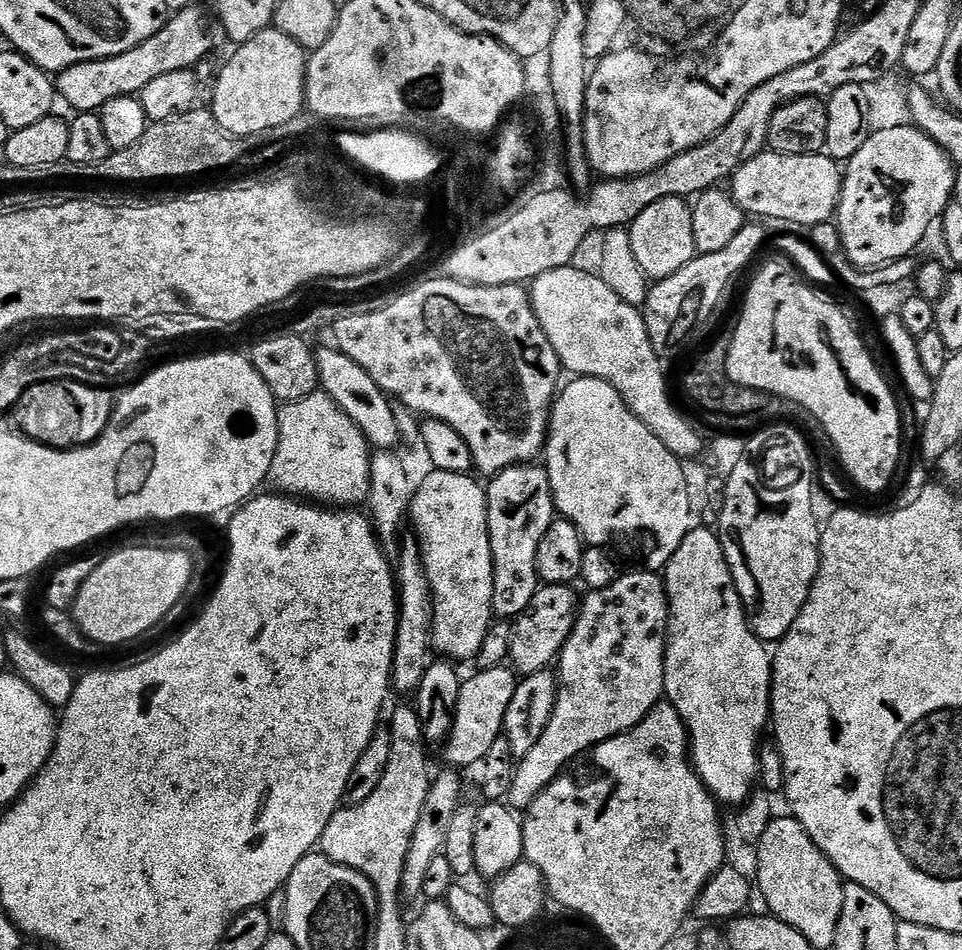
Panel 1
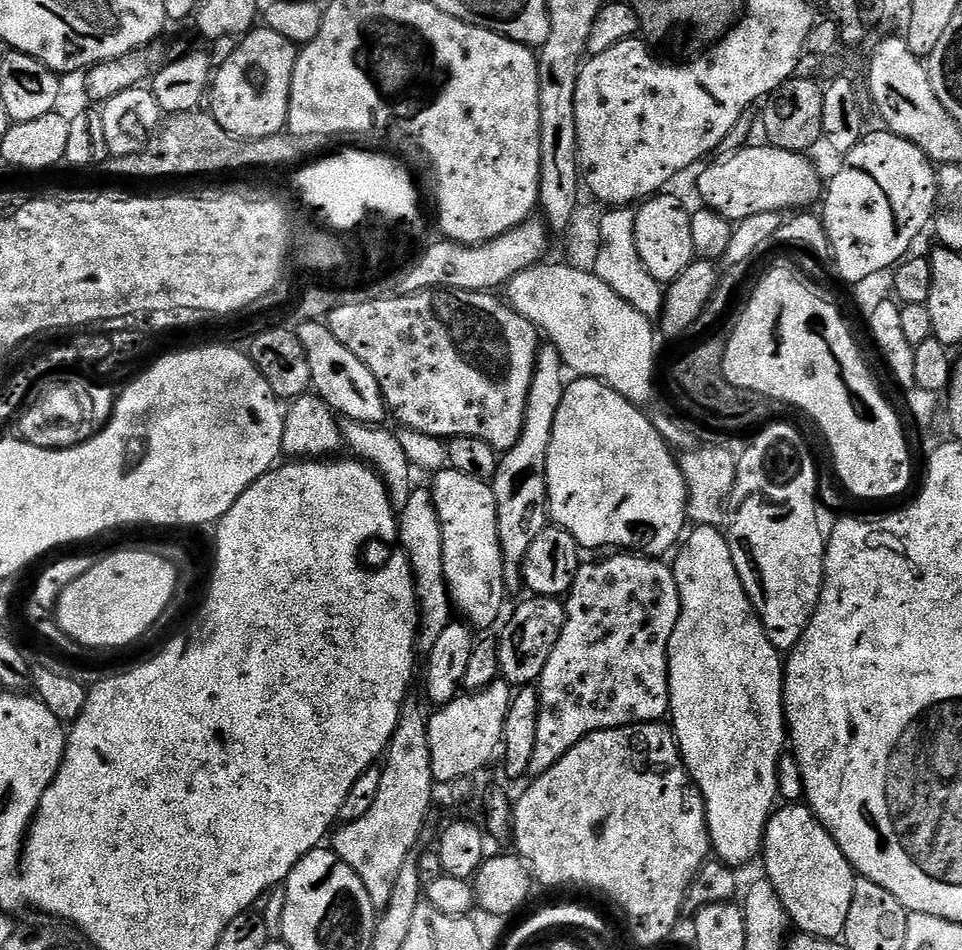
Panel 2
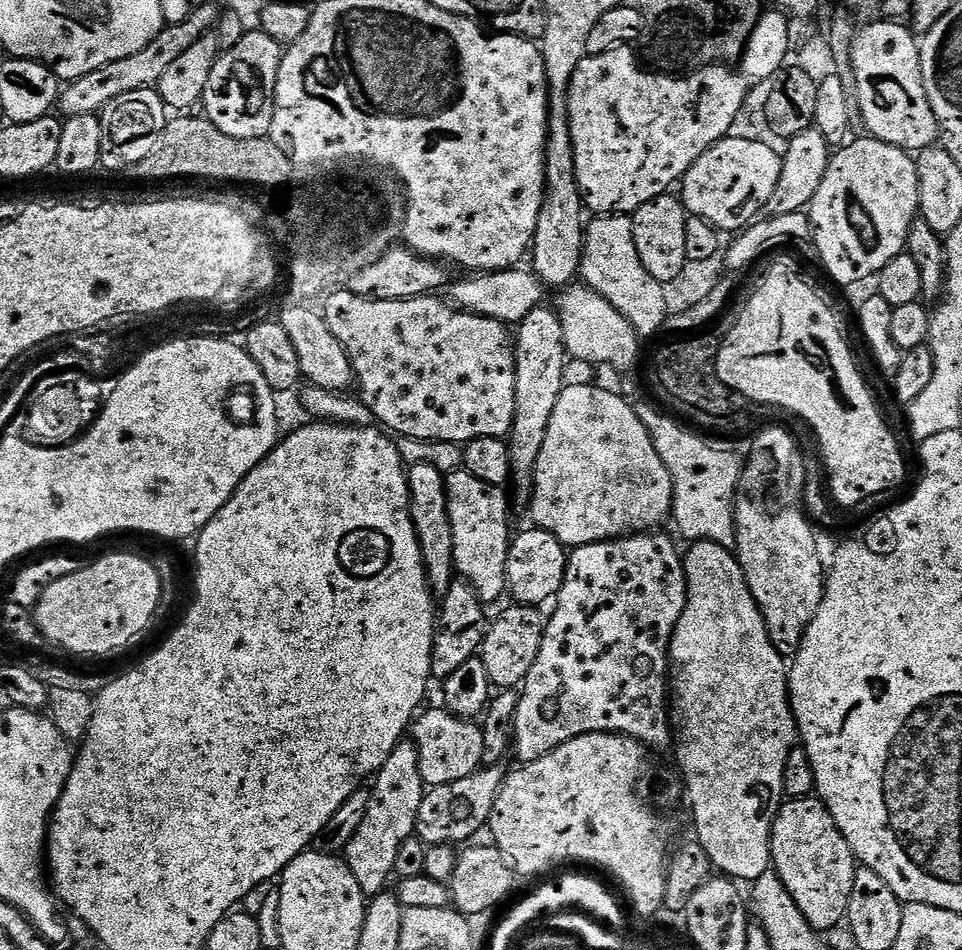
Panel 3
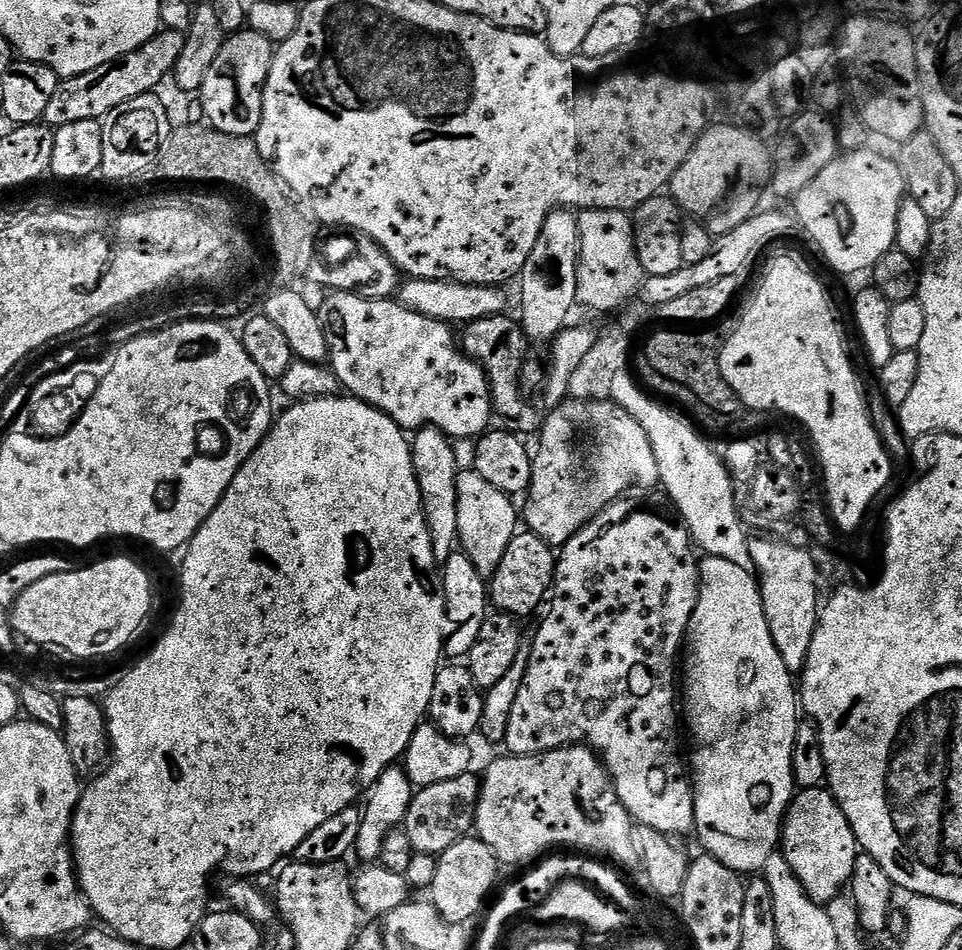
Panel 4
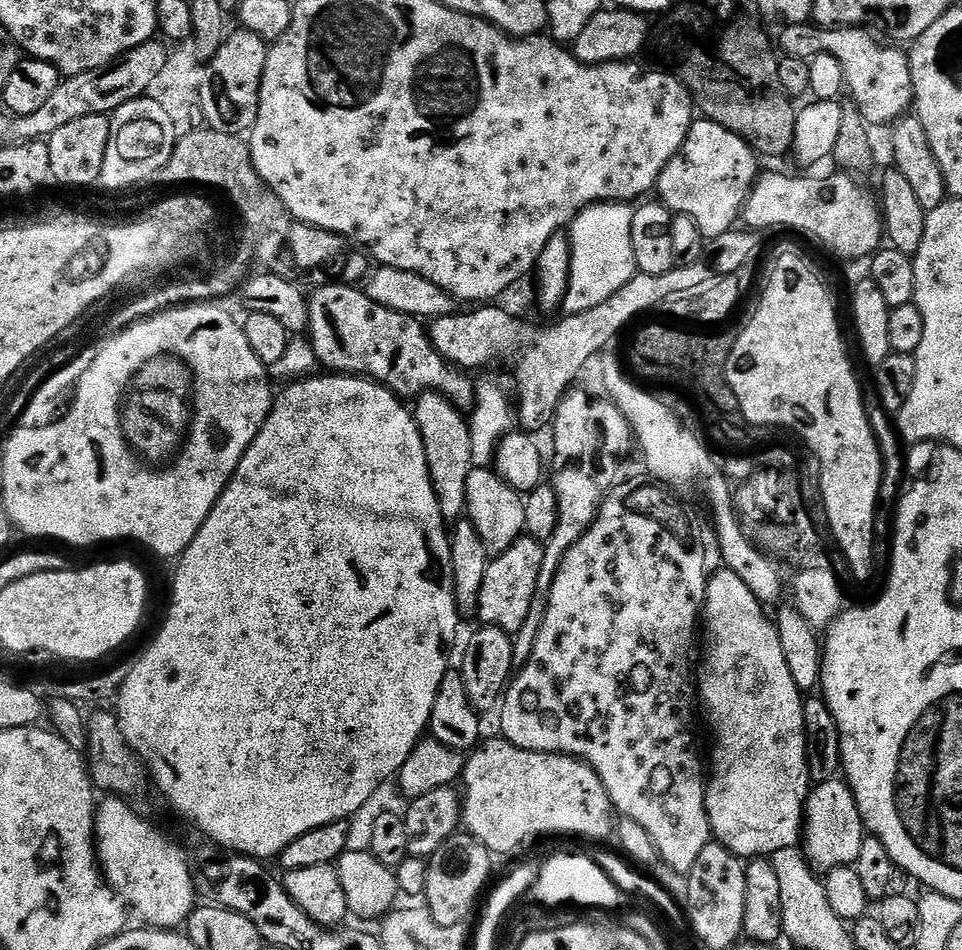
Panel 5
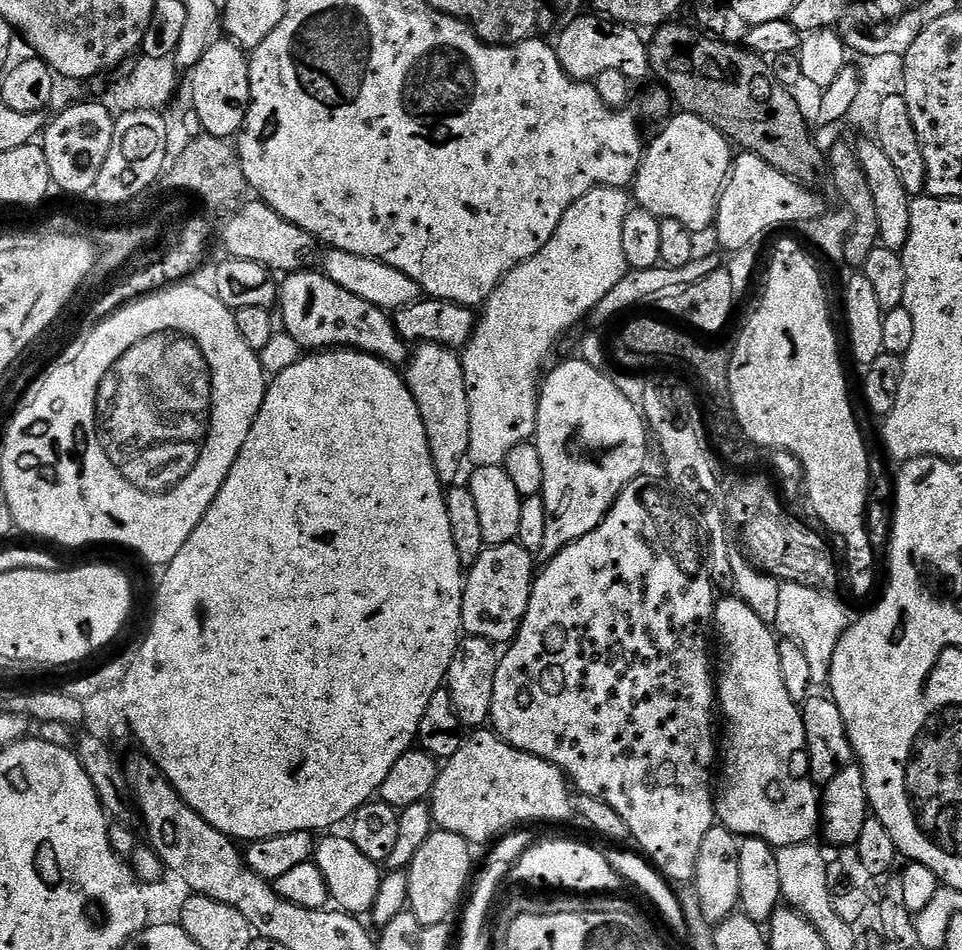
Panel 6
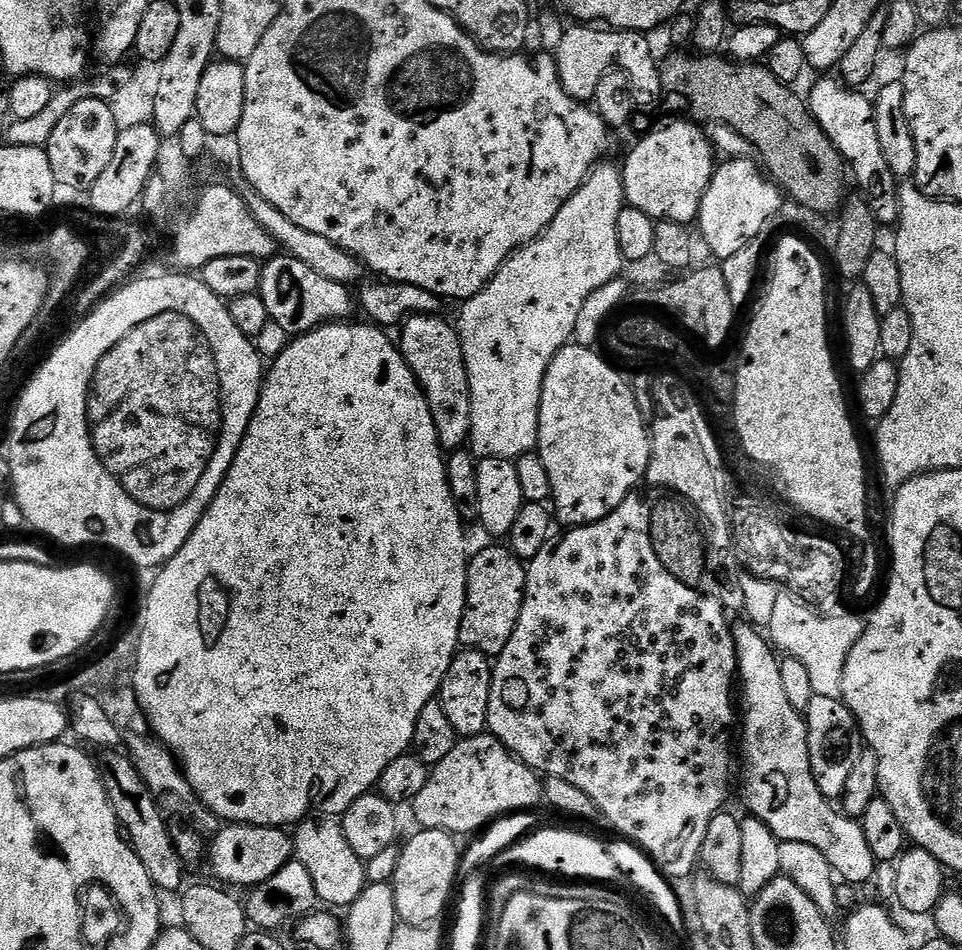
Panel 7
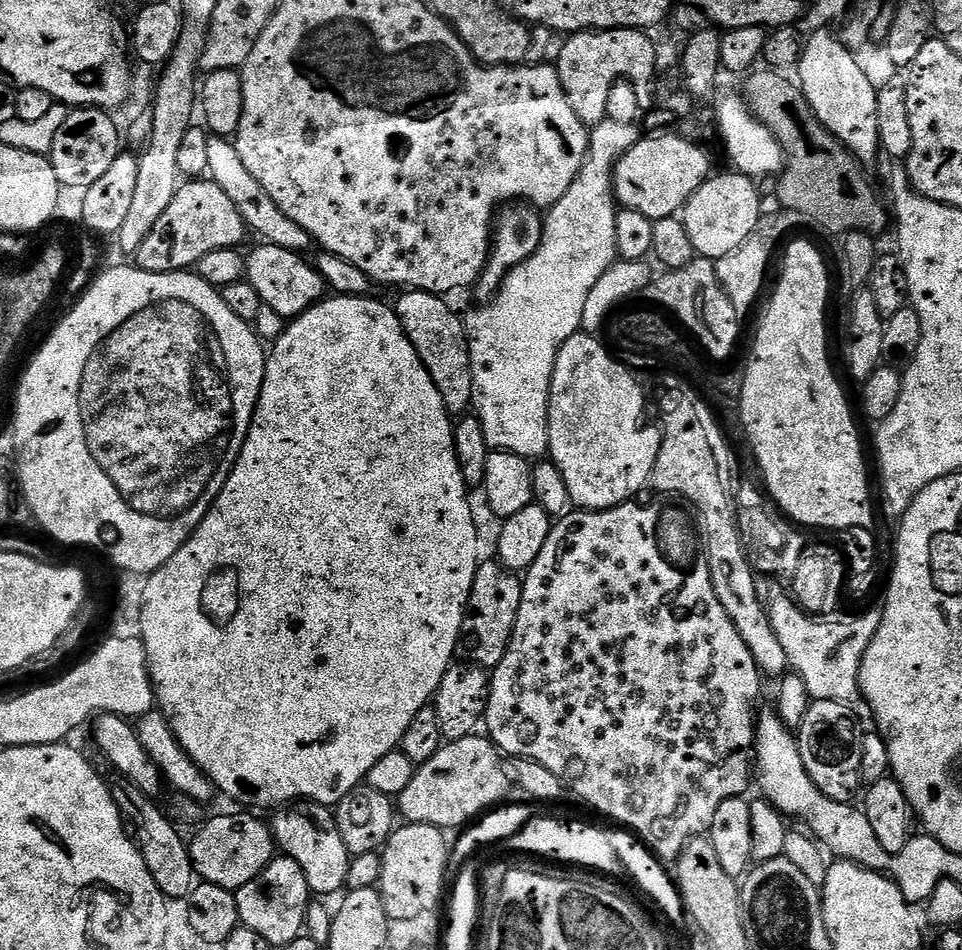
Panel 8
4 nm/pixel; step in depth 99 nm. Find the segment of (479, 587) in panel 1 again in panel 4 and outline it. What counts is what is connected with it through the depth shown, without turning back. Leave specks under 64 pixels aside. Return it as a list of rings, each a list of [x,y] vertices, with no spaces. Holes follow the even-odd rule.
[[[475,470],[461,471],[458,478],[458,534],[459,547],[478,566],[478,574],[490,578],[498,570],[502,562],[502,554],[506,554],[506,546],[518,534],[518,508],[513,497],[502,490],[490,486],[482,474]]]

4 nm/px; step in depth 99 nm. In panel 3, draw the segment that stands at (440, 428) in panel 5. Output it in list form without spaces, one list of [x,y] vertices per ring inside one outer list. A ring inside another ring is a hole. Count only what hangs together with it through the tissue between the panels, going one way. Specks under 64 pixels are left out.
[[[413,464],[407,469],[407,473],[410,494],[408,509],[414,522],[418,546],[422,550],[428,585],[432,587],[433,597],[443,598],[458,576],[454,562],[454,530],[450,526],[448,509],[448,482],[445,473],[434,470],[434,466],[429,464]]]

